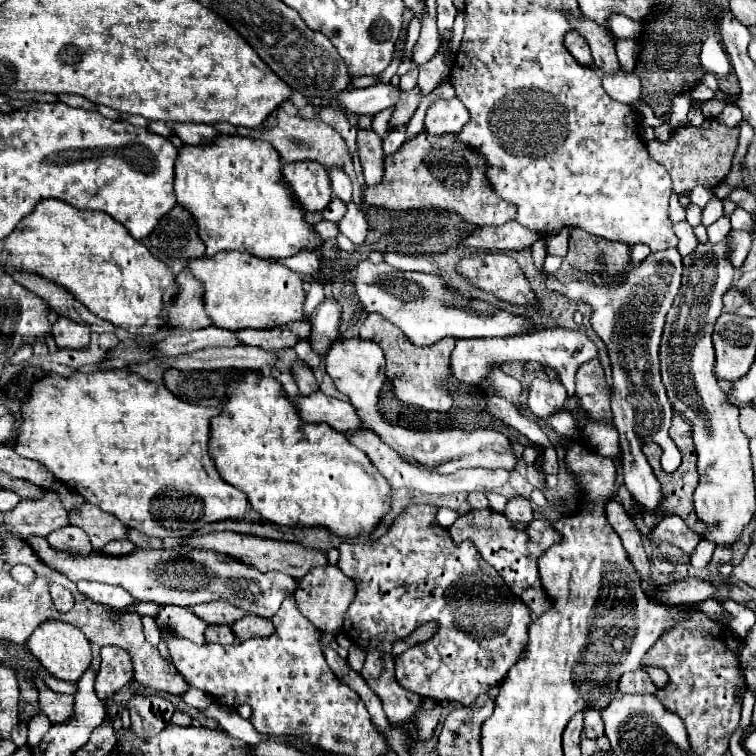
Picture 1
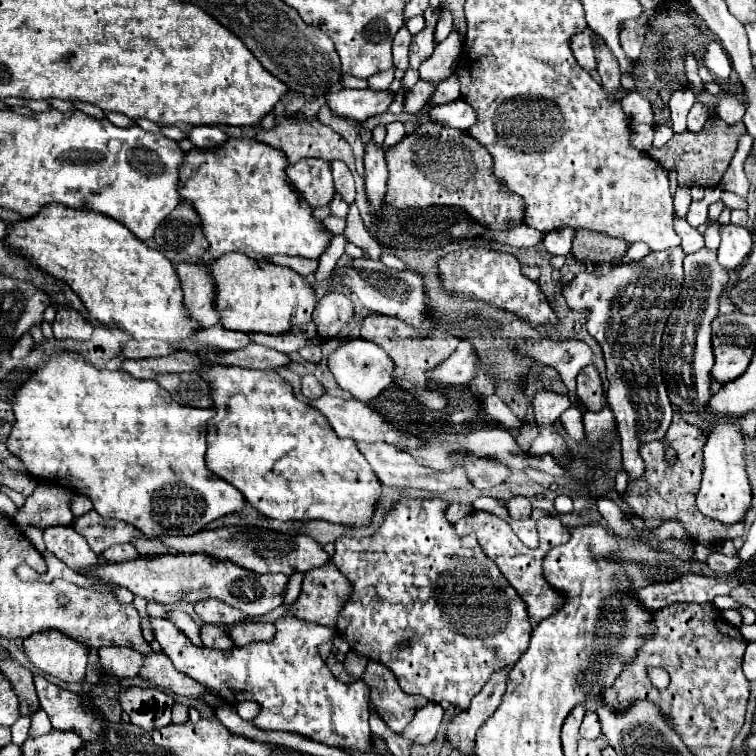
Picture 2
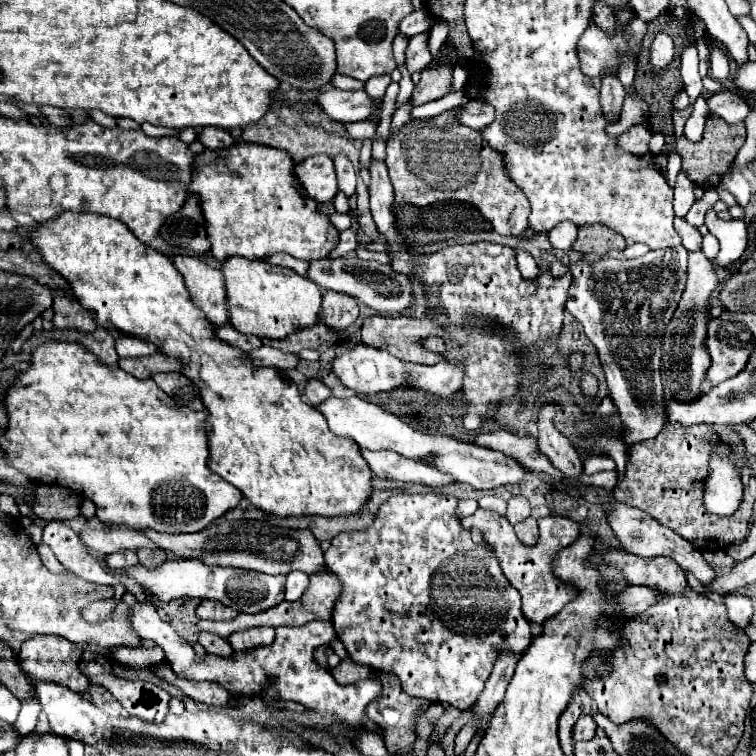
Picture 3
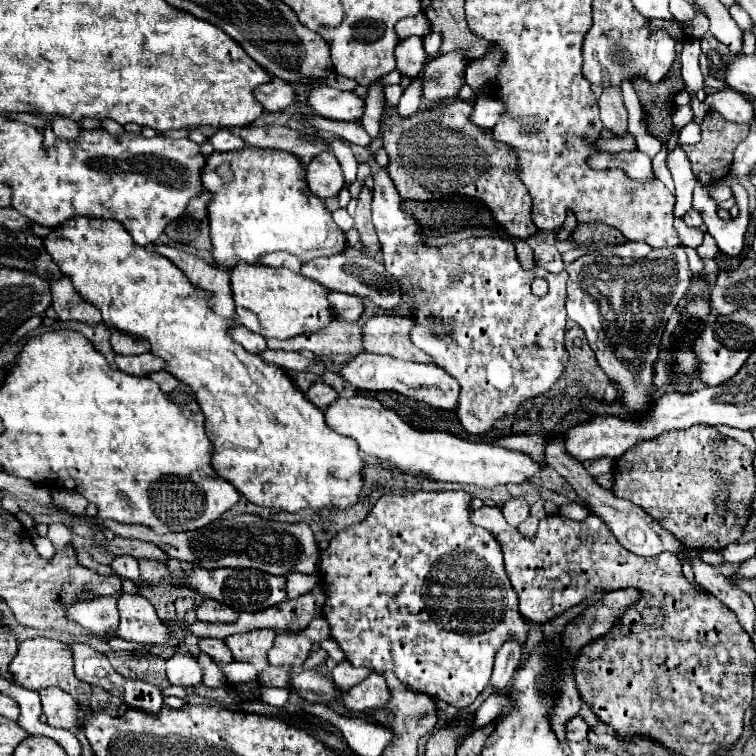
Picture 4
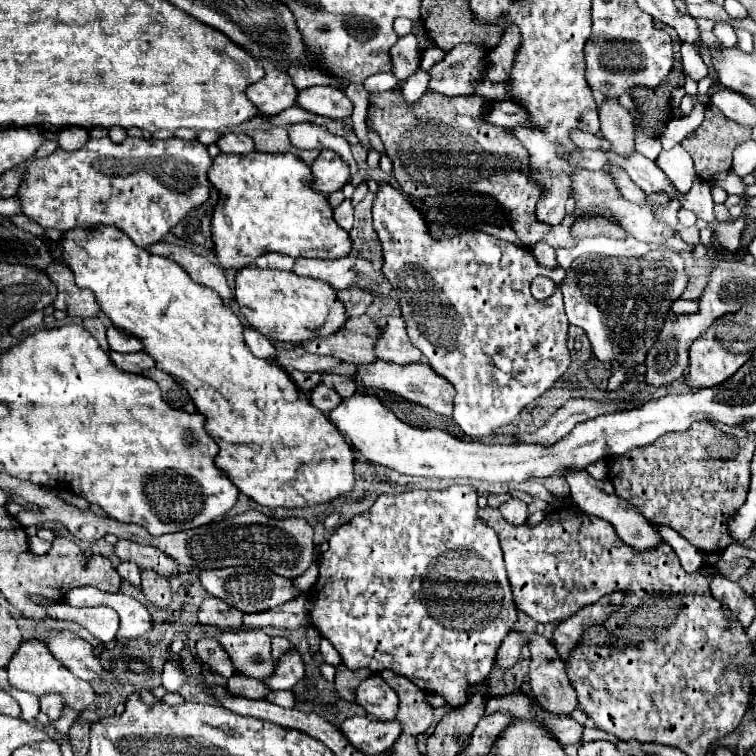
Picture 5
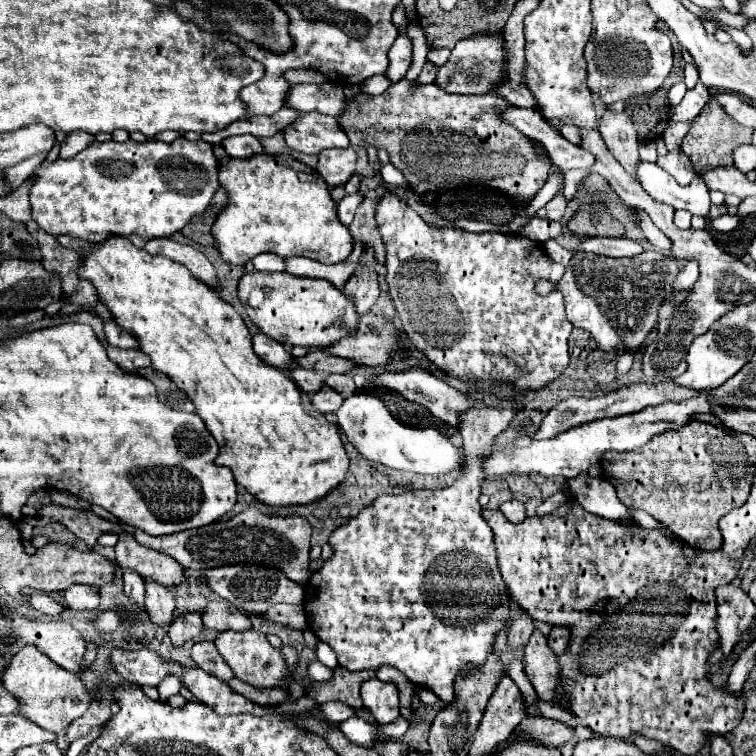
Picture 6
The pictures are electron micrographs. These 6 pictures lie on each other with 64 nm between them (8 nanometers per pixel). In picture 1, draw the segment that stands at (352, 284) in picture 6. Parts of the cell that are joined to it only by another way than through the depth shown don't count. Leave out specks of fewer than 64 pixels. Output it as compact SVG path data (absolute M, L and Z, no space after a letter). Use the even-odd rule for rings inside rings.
M326 298L312 312L312 316L310 316L310 326L312 326L312 330L310 330L310 346L312 346L312 350L316 354L324 356L330 350L332 342L336 340L334 336L338 334L340 322L342 322L340 314L342 314L342 306L334 298Z

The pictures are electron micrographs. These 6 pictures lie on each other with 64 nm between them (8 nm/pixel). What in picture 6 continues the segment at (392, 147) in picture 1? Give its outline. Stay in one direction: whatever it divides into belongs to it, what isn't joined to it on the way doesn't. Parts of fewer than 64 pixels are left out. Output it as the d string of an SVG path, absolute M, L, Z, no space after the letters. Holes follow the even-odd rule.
M426 62L414 84L416 84L416 86L422 86L422 84L430 84L430 82L434 82L434 78L436 78L436 70L438 70L438 66Z

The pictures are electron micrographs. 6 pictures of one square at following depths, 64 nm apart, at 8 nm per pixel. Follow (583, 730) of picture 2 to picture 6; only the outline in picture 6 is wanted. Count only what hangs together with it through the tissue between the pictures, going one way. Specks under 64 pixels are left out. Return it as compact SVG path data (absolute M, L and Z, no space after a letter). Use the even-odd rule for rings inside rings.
M524 718L516 732L528 734L532 740L544 742L544 746L564 746L572 740L572 728L564 722L550 718Z

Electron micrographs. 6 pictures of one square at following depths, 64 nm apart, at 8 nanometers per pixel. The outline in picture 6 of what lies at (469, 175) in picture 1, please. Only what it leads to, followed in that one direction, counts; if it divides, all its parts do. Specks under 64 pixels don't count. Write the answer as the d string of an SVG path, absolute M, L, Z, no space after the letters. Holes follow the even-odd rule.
M416 22L408 26L406 34L412 36L414 44L414 60L406 78L392 84L380 96L360 94L358 108L348 100L348 108L340 116L340 126L350 142L358 146L368 142L376 148L386 148L390 162L420 196L426 192L462 188L462 184L480 184L500 190L518 208L528 208L530 200L544 186L552 162L548 158L538 158L524 134L518 134L516 128L500 120L500 112L506 108L500 96L492 92L458 96L440 90L436 84L412 88L414 78L426 63L428 44L424 40L424 30L416 26ZM532 216L532 220L520 228L520 236L528 236L532 240L536 240L538 244L544 244L550 238L556 238L562 232L562 226L558 222Z

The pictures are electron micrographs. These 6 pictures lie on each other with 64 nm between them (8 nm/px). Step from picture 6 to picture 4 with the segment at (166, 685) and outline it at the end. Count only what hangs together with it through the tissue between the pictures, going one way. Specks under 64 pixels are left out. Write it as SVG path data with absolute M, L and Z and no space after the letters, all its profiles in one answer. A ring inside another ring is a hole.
M180 648L166 660L166 672L168 680L174 686L196 686L204 676L198 660L190 652L182 652Z

